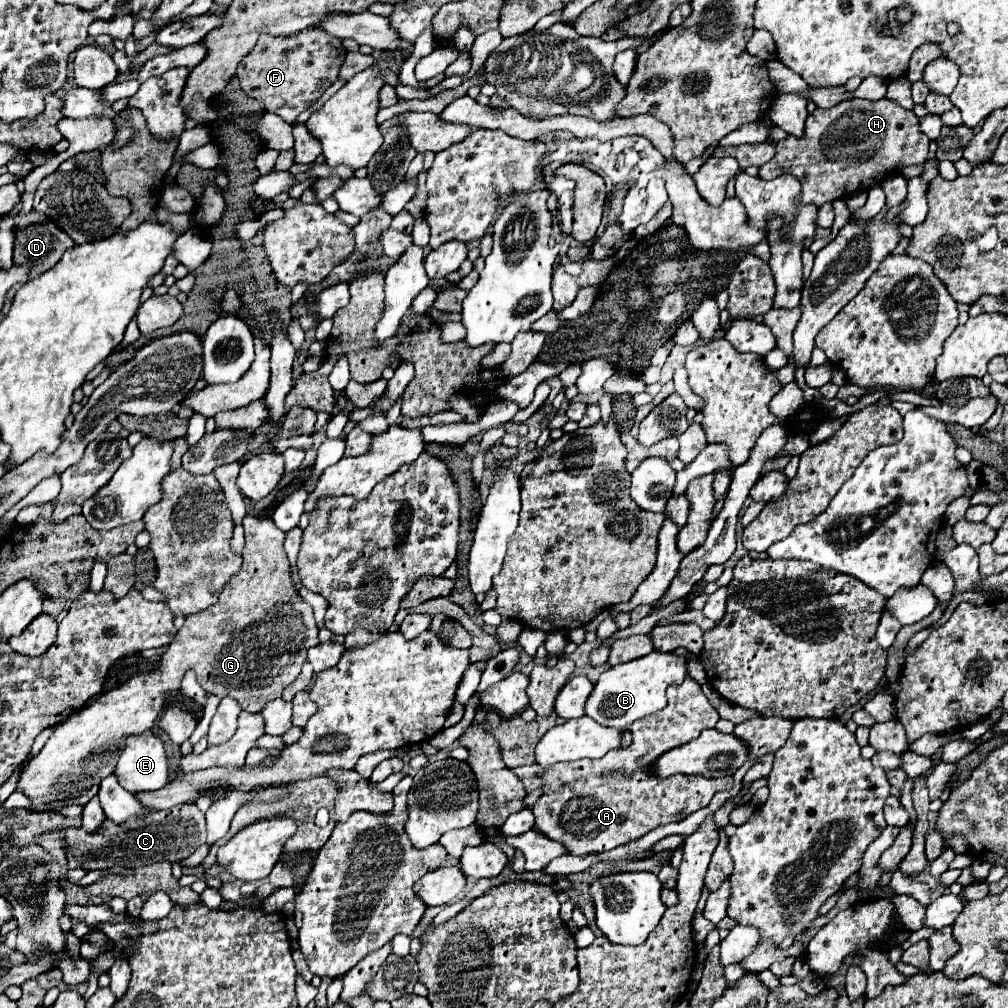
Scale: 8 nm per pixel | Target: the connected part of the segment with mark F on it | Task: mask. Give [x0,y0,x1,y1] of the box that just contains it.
[236,28,346,124]

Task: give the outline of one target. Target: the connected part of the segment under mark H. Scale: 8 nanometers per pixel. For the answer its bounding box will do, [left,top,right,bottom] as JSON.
[758,100,928,206]

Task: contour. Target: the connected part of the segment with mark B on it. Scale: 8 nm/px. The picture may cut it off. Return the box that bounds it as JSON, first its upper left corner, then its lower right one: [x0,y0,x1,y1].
[586,650,686,730]

